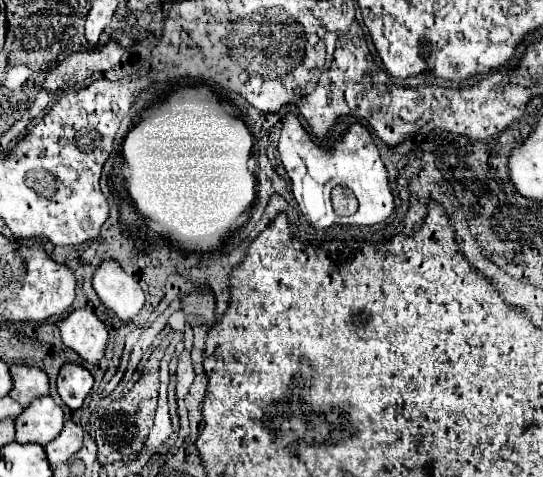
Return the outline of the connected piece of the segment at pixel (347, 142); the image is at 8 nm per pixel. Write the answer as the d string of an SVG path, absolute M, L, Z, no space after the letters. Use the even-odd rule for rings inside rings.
M288 112L280 142L278 142L280 160L288 172L292 182L294 198L304 214L304 218L314 228L330 228L332 224L352 224L352 226L376 226L384 222L394 212L394 196L388 186L388 172L380 160L378 148L370 136L370 132L362 124L354 124L348 128L344 140L336 142L336 148L318 146L304 126L298 120L296 112ZM334 186L348 186L358 198L358 212L352 216L338 216L332 210L330 192Z

